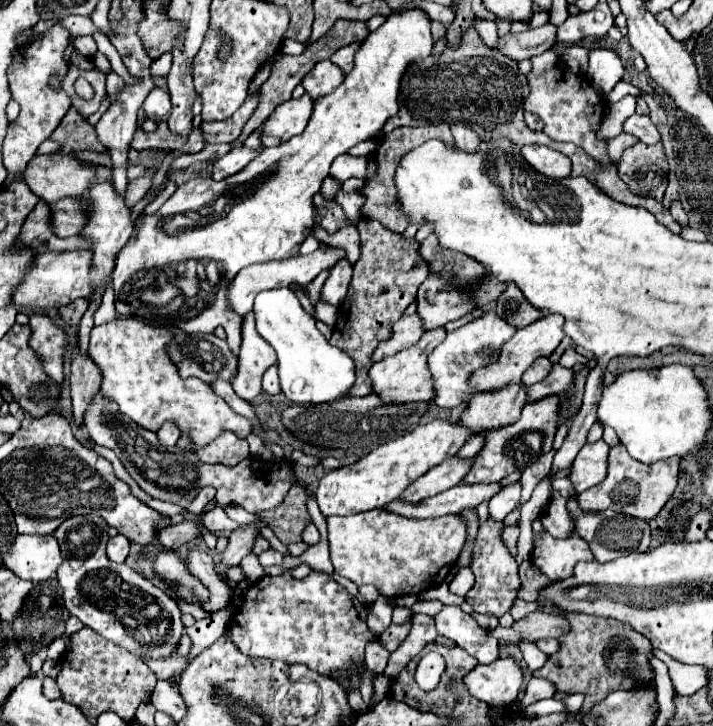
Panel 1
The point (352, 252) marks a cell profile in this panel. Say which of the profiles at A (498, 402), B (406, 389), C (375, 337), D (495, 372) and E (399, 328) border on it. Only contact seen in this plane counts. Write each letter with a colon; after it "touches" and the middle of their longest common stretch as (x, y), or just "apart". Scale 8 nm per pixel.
A: apart
B: apart
C: touches (360, 243)
D: apart
E: apart

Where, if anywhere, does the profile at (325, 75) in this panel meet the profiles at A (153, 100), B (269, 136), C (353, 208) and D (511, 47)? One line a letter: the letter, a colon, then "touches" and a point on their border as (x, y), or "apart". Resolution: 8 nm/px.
A: apart
B: touches (310, 95)
C: apart
D: apart

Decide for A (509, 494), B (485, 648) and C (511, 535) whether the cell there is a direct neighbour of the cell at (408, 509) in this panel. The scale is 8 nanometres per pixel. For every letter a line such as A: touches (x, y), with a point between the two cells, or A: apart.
A: touches (495, 493)
B: apart
C: apart

